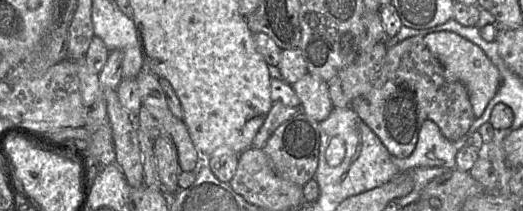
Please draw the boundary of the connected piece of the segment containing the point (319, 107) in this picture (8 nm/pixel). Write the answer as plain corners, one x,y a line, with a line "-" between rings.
307,73
291,86
300,100
300,108
305,115
318,123
329,116
333,106
327,82

